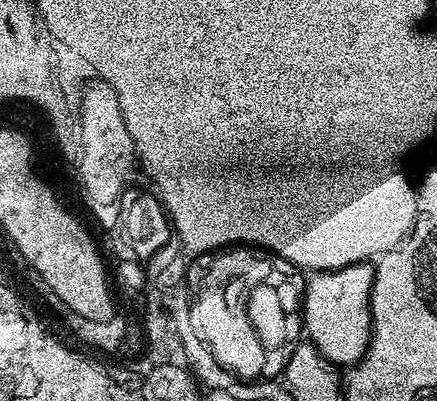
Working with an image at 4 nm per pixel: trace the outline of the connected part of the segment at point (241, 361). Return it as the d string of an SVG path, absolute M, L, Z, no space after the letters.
M229 248L213 257L217 256L210 262L193 260L197 262L188 263L183 282L189 285L187 309L191 327L198 340L208 346L219 366L225 366L239 378L260 379L264 375L261 373L265 370L267 351L248 319L247 304L252 289L270 281L273 266L268 257L249 248Z

